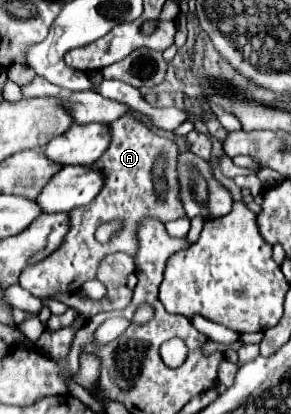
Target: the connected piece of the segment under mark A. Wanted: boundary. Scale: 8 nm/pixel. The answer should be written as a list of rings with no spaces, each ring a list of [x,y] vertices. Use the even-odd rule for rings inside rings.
[[[122,116],[120,120],[114,120],[108,124],[112,128],[112,144],[108,152],[94,164],[94,168],[100,168],[106,172],[106,182],[102,192],[92,200],[92,204],[80,206],[72,210],[72,228],[64,240],[64,244],[48,256],[48,260],[42,260],[42,264],[34,264],[32,268],[26,268],[20,274],[20,286],[28,290],[30,294],[38,298],[48,298],[54,292],[78,292],[84,282],[96,278],[98,264],[116,252],[124,252],[128,256],[136,256],[138,252],[138,240],[136,240],[136,230],[144,218],[158,218],[162,224],[170,220],[178,220],[184,216],[184,208],[180,202],[180,184],[178,184],[178,172],[176,172],[176,160],[178,160],[178,146],[174,138],[164,136],[148,128],[144,122],[136,120],[134,116]],[[158,154],[166,154],[168,158],[168,182],[170,190],[164,202],[158,202],[154,192],[152,192],[152,182],[150,182],[150,168],[152,162]],[[120,218],[124,222],[124,228],[120,234],[108,242],[100,244],[94,238],[94,232],[100,224]]]

